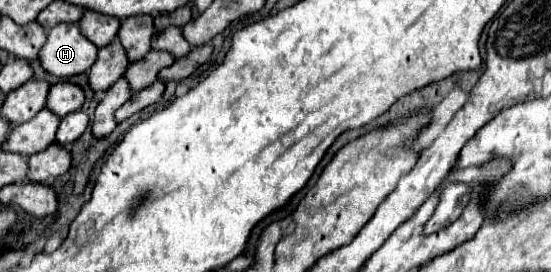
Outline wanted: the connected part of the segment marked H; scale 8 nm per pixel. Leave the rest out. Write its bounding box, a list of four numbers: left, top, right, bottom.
[38,23,98,79]

